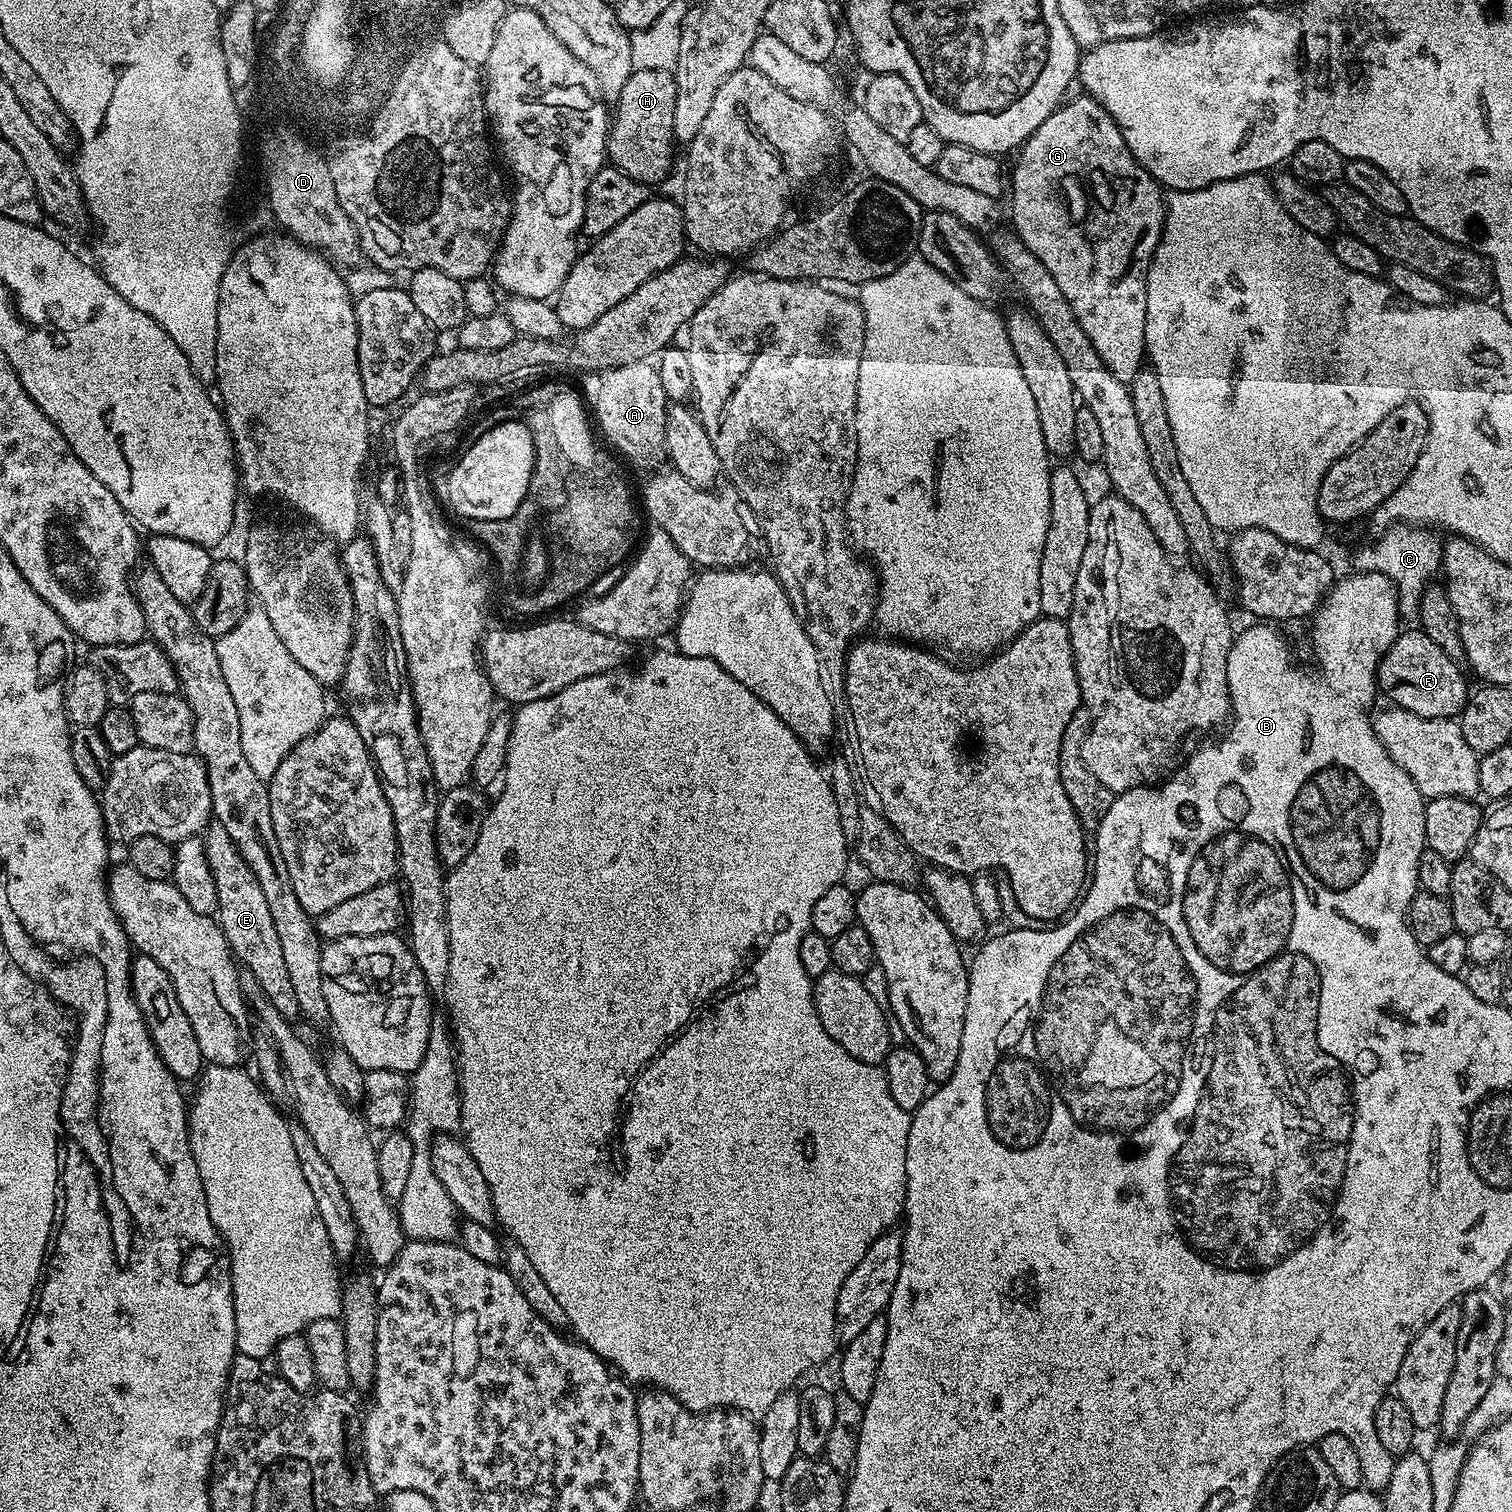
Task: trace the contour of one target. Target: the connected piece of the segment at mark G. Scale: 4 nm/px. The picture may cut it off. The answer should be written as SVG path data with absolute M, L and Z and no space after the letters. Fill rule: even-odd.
M1080 94L1077 100L1071 100L1061 104L1054 114L1050 114L1050 118L1046 118L1046 122L1042 122L1042 126L1038 126L1038 130L1034 130L1034 134L1030 134L1030 138L1024 141L1019 149L1020 157L1017 158L1012 172L1010 168L1013 224L1011 227L1028 247L1030 254L1034 254L1034 258L1038 258L1038 262L1042 262L1042 266L1046 266L1046 270L1050 270L1050 275L1054 278L1054 282L1058 282L1058 287L1062 290L1066 302L1070 302L1070 310L1074 310L1074 318L1078 318L1078 326L1082 326L1082 330L1086 330L1086 338L1090 338L1094 350L1098 350L1098 358L1102 358L1102 362L1110 370L1110 374L1114 374L1114 378L1118 378L1118 382L1131 385L1146 360L1144 350L1146 282L1148 281L1148 268L1152 264L1152 255L1164 229L1166 196L1161 185L1157 184L1155 178L1136 161L1134 154L1130 154L1130 146L1126 146L1126 142L1122 138L1122 130L1114 122L1114 118L1110 118L1107 110L1087 94Z

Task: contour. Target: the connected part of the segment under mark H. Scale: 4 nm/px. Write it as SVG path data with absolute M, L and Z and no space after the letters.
M638 68L626 78L626 86L622 86L622 94L614 102L606 156L611 167L625 172L639 184L655 186L659 180L667 178L672 168L675 93L676 78L671 71Z

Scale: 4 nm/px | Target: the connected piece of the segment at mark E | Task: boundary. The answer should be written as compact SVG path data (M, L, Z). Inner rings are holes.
M209 823L202 839L206 862L210 862L214 886L218 890L218 923L228 943L228 949L256 979L260 991L276 1007L278 1014L282 1014L286 1021L299 1021L301 1014L298 997L294 995L286 957L282 954L281 944L278 943L278 934L274 931L274 921L270 918L262 886L258 886L258 878L254 878L254 870L246 866L246 858L242 858L238 846L234 846L234 842L226 834L226 830L222 830L220 824Z

